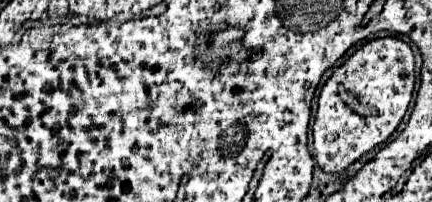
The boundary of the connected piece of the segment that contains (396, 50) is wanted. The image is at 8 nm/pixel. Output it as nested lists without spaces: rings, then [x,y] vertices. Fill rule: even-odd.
[[[374,38],[358,48],[340,68],[336,68],[336,72],[322,88],[322,94],[328,94],[324,96],[328,102],[320,104],[326,106],[326,110],[316,114],[312,126],[316,164],[328,174],[338,174],[372,148],[386,142],[408,110],[414,85],[414,56],[410,46],[400,38]],[[344,92],[346,96],[350,96],[350,102],[344,102],[344,98],[340,98]],[[368,108],[374,108],[376,116],[366,116],[364,110]]]

